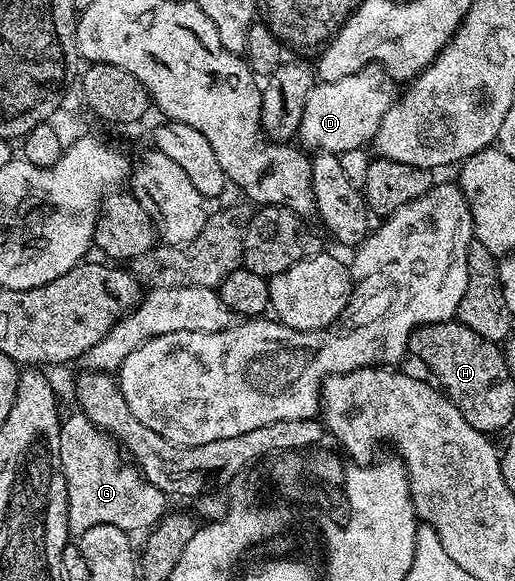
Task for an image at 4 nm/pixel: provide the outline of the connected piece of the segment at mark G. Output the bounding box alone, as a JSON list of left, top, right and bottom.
[59,410,167,538]

